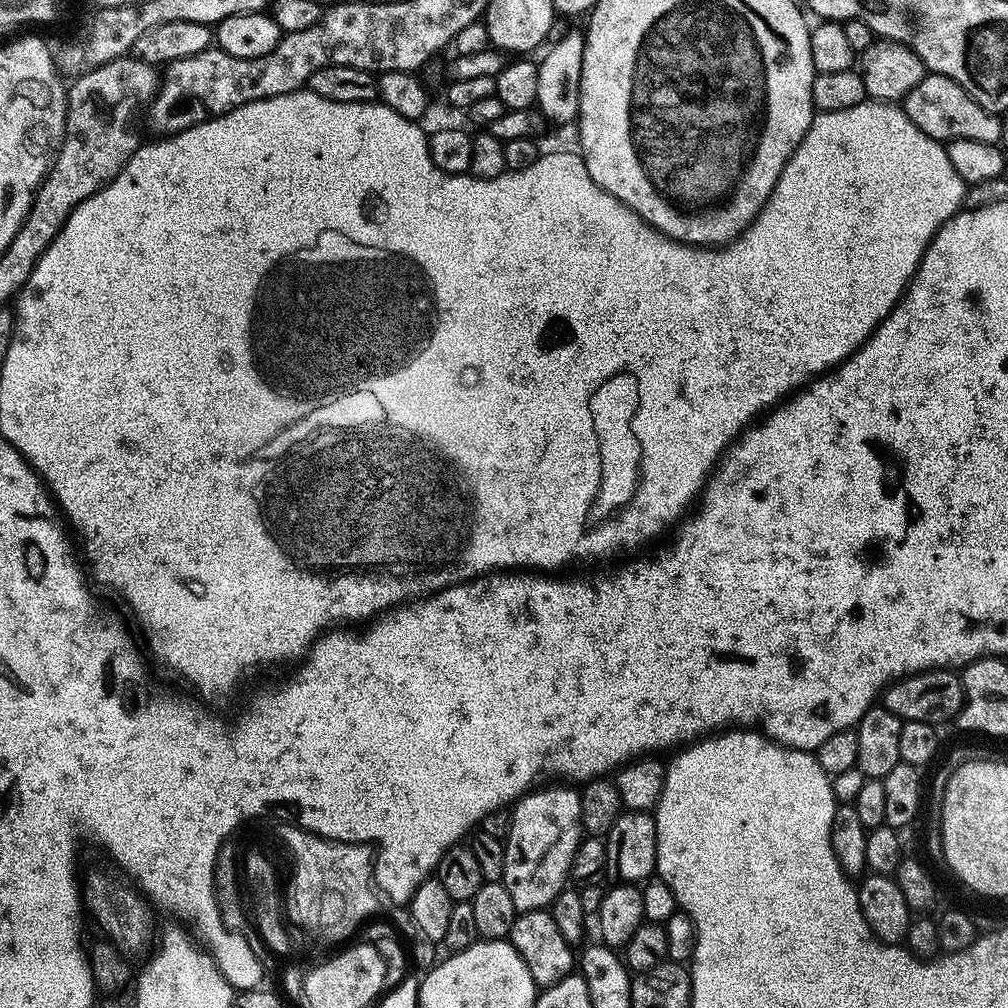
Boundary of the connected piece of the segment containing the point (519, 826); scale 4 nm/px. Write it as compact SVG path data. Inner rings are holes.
M572 786L564 787L568 788L529 791L511 809L512 825L504 841L506 870L502 883L510 890L517 913L547 909L559 892L565 891L564 883L569 883L582 829L579 791Z

